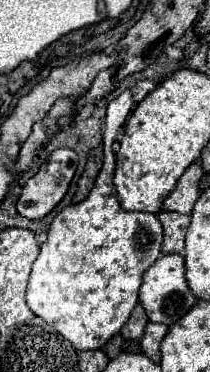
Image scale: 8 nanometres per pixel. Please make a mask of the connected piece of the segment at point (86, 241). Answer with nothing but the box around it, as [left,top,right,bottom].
[26,91,162,351]

